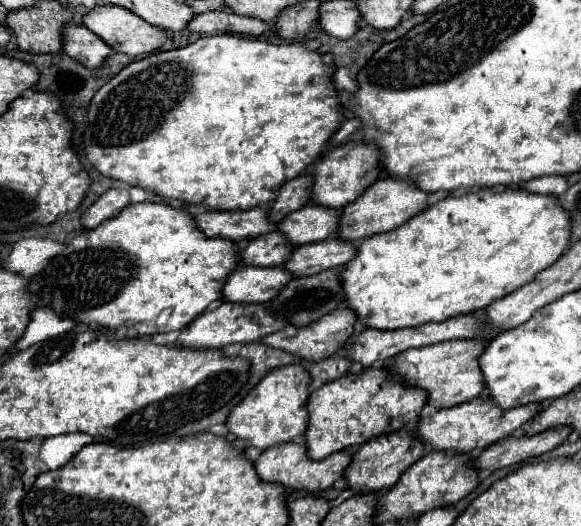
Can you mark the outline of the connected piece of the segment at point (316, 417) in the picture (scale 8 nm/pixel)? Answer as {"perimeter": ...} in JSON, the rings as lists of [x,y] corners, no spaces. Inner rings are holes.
{"perimeter":[[[367,367],[359,375],[345,375],[337,381],[325,383],[321,389],[309,395],[307,411],[309,423],[305,431],[305,447],[309,459],[325,459],[331,453],[357,447],[369,439],[395,433],[411,425],[421,407],[425,405],[425,395],[421,391],[405,391],[401,383],[389,383],[381,367]]]}

